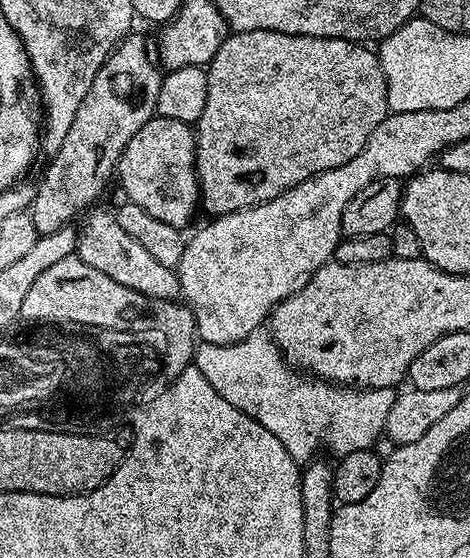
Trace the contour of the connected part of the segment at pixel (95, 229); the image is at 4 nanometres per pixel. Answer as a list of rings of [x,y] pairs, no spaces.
[[[96,209],[84,218],[85,226],[80,226],[75,255],[83,259],[83,263],[91,263],[95,271],[103,271],[103,275],[115,279],[115,283],[131,287],[131,291],[139,291],[143,295],[164,301],[180,298],[181,280],[177,277],[177,270],[163,267],[163,263],[158,263],[141,244],[135,243],[135,239],[131,239],[131,235],[127,235],[127,231],[119,227],[116,212]]]

